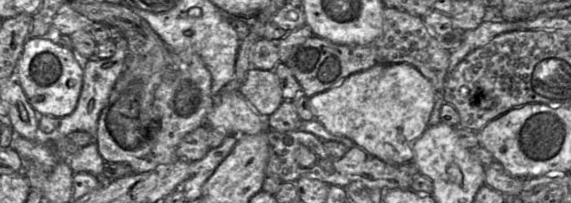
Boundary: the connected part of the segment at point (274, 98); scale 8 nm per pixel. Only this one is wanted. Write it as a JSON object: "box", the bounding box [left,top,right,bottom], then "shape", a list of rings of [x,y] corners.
{"box":[239,68,283,116],"shape":[[[251,68],[239,92],[260,115],[269,116],[275,112],[283,97],[280,82],[274,71]]]}

